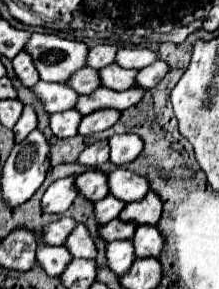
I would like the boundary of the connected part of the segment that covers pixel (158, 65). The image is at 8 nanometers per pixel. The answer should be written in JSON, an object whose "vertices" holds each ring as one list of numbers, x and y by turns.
{"vertices":[[156,60,156,62,152,62,152,64,146,66,146,68,142,68,142,70,136,74,134,86,140,86,140,88,144,88,144,90,154,88,166,74,168,74,168,64,162,62,162,60]]}

